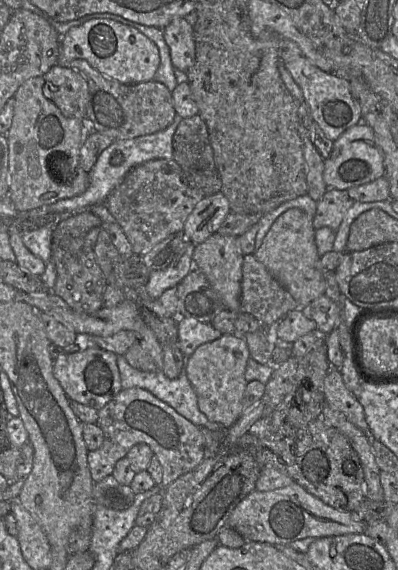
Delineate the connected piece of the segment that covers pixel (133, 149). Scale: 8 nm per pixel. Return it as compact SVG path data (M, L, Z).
M175 114L173 123L160 132L133 139L114 141L101 153L89 172L89 186L84 193L40 208L60 213L76 213L85 212L94 205L105 203L111 192L121 184L133 168L153 159L173 160L173 135L182 119Z

